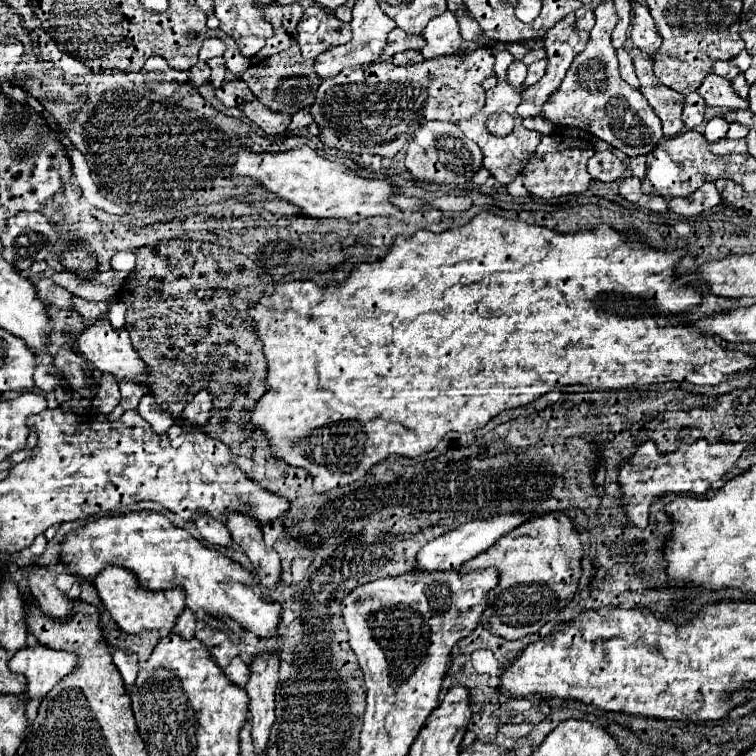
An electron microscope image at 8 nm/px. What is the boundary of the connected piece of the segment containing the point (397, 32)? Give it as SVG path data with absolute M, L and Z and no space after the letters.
M396 27L388 33L388 43L384 47L384 55L392 57L392 55L396 55L400 51L408 51L408 49L420 51L424 45L426 45L426 41L424 41L422 35L408 35L408 33L404 33L402 29Z

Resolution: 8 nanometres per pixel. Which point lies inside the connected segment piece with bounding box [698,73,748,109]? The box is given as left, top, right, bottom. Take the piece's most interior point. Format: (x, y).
(715, 90)

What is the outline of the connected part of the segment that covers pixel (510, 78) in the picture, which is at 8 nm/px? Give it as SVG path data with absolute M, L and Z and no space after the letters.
M514 61L510 67L508 67L508 73L506 73L506 81L514 87L514 89L520 89L520 85L524 83L526 79L526 65L522 61Z

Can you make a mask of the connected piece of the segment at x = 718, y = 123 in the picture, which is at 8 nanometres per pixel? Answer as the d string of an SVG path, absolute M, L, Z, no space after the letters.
M714 117L706 123L704 127L704 137L710 141L710 143L720 143L720 141L726 141L728 133L728 121L724 117Z

